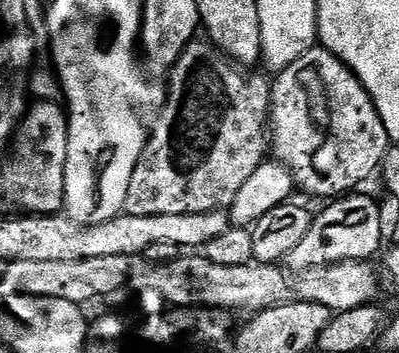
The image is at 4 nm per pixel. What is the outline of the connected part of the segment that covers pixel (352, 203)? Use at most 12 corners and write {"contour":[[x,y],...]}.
{"contour":[[363,191],[324,204],[291,271],[371,261],[383,213]]}

